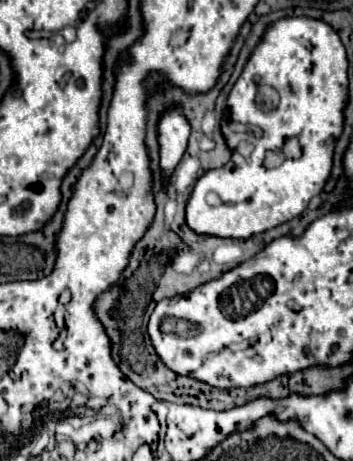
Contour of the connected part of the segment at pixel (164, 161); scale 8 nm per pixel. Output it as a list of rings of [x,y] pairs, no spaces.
[[[178,107],[170,109],[158,125],[160,167],[164,177],[170,177],[174,167],[180,163],[188,145],[188,135],[190,135],[190,125],[180,113],[180,109]]]

